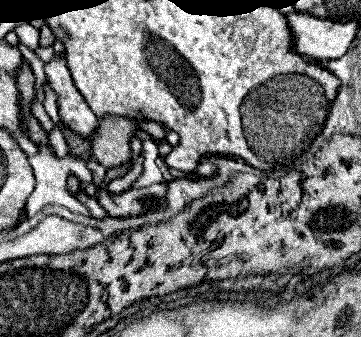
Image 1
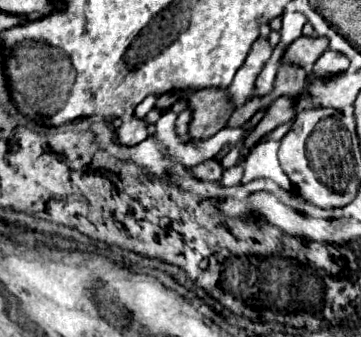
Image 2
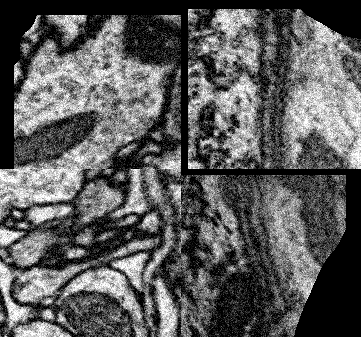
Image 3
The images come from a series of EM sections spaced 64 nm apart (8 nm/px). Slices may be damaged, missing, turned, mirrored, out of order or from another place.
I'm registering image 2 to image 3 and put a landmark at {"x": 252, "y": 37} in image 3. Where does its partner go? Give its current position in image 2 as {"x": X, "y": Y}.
{"x": 5, "y": 177}

